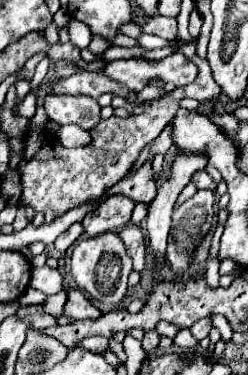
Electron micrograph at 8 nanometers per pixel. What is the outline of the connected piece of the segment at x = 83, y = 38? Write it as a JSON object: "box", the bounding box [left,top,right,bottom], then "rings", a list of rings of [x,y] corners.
{"box":[69,19,91,49],"rings":[[[73,19],[71,21],[71,25],[69,25],[69,35],[71,35],[71,43],[75,45],[75,47],[79,47],[79,49],[85,49],[89,43],[91,43],[91,31],[87,29],[87,25],[83,25],[83,23],[79,23],[77,19]]]}

